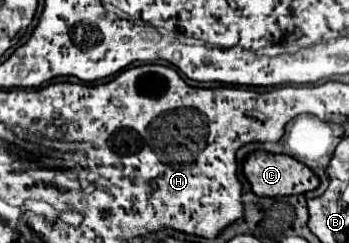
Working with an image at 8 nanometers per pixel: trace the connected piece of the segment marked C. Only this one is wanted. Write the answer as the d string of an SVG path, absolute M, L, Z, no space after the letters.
M254 152L244 162L244 176L260 198L292 196L316 190L318 176L302 162L284 154Z

